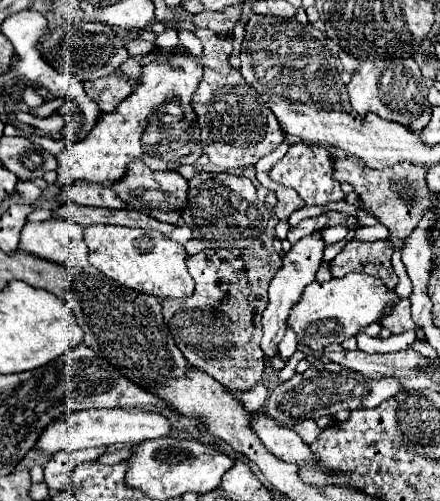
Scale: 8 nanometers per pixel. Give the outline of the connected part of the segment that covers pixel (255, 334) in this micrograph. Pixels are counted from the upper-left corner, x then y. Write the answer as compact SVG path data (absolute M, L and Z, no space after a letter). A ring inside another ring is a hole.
M260 235L254 239L250 247L240 249L204 249L198 255L188 257L188 271L196 281L196 289L192 297L186 299L164 299L162 301L162 313L164 321L178 345L178 349L184 353L184 357L200 371L212 375L218 383L222 383L228 389L234 391L248 391L254 385L260 383L264 373L264 353L260 349L262 341L262 311L268 305L268 285L278 271L278 265L282 265L282 257L276 253L272 245L272 237ZM224 329L228 333L228 339L220 345L214 343L214 331Z

